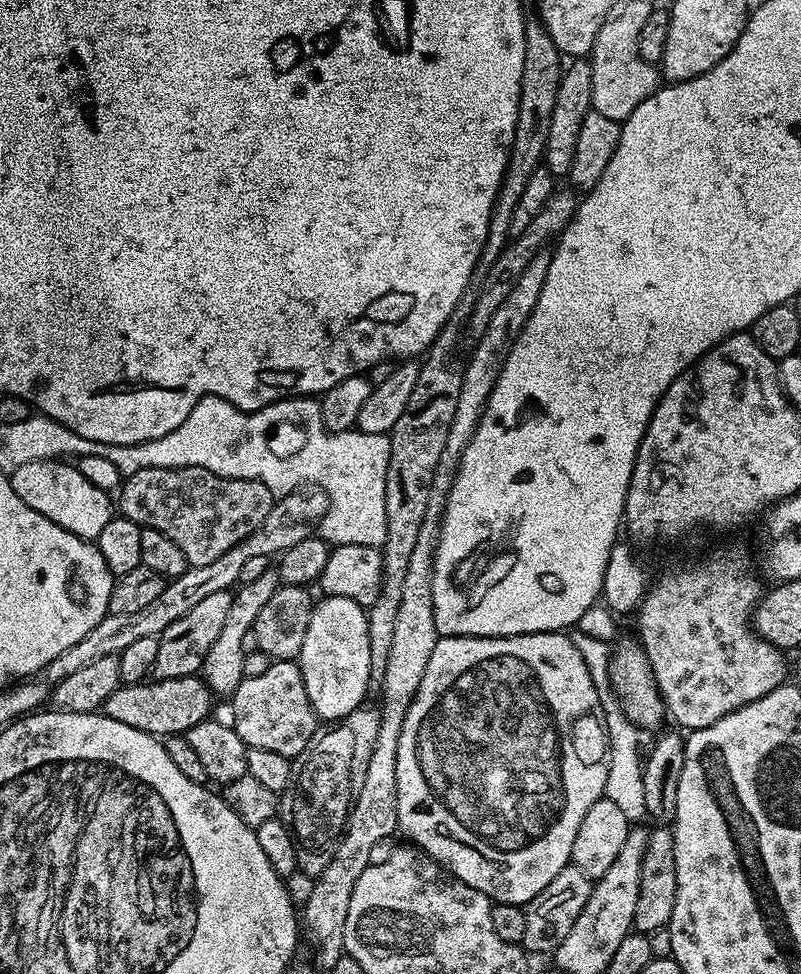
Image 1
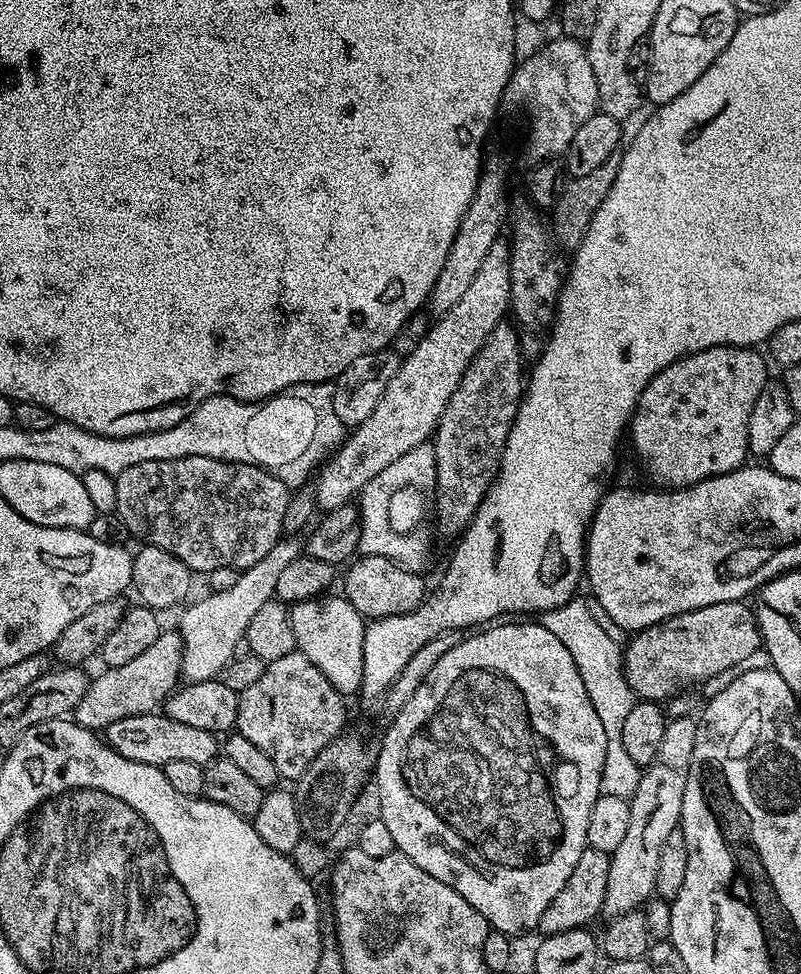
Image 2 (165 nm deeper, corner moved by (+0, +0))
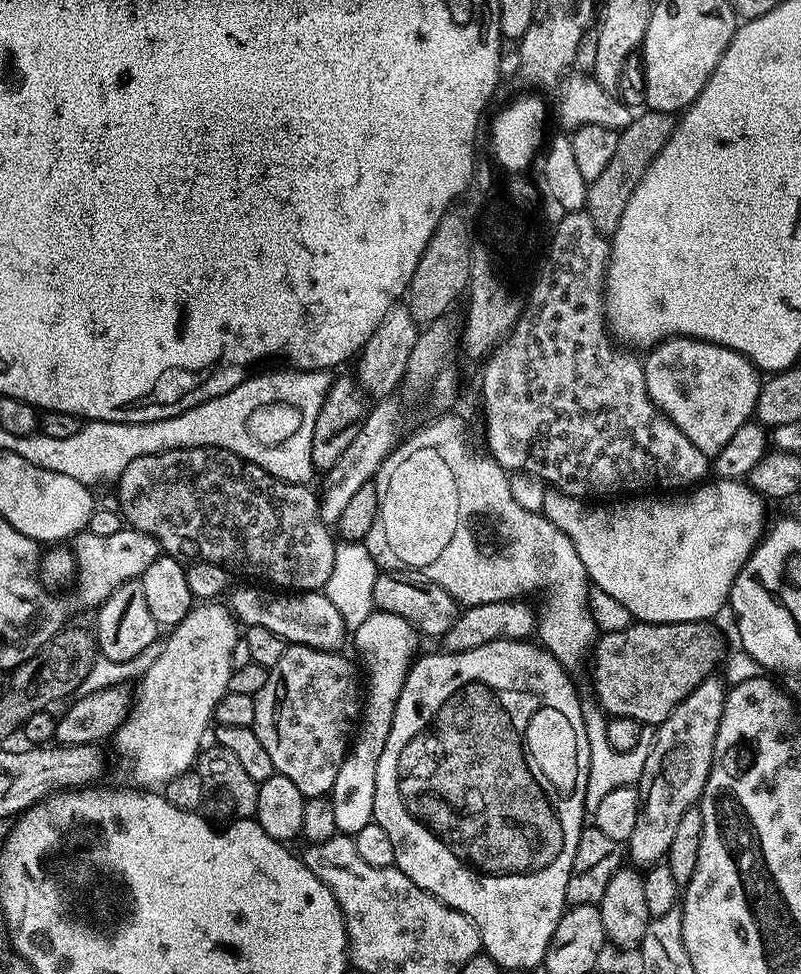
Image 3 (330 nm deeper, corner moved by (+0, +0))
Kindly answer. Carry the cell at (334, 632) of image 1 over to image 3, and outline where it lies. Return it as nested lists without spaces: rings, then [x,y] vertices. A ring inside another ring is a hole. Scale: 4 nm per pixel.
[[[233,587],[227,597],[227,607],[232,609],[241,625],[266,626],[266,630],[280,633],[281,638],[288,644],[305,644],[327,652],[343,649],[346,635],[344,619],[342,614],[338,614],[338,606],[334,606],[334,602],[330,602],[330,598],[323,591],[292,590],[287,594],[280,594],[284,596],[268,597],[267,587],[256,587],[260,588]]]

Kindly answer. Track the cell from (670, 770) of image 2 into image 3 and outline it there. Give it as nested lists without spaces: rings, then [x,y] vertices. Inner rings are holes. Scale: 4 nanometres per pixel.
[[[716,678],[706,679],[655,729],[652,749],[646,758],[646,770],[642,770],[638,785],[638,822],[634,822],[634,834],[630,834],[626,842],[627,859],[635,867],[647,870],[653,864],[661,863],[667,857],[682,814],[697,807],[712,769],[714,742],[718,722],[722,722],[725,695],[725,685],[720,685]]]

